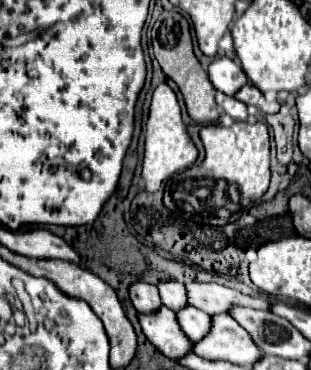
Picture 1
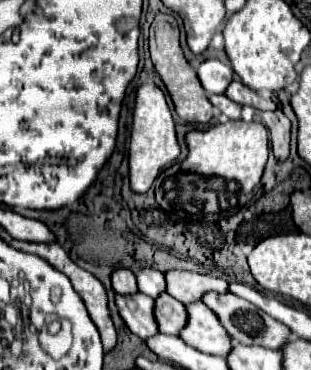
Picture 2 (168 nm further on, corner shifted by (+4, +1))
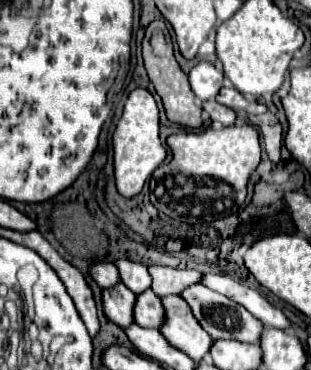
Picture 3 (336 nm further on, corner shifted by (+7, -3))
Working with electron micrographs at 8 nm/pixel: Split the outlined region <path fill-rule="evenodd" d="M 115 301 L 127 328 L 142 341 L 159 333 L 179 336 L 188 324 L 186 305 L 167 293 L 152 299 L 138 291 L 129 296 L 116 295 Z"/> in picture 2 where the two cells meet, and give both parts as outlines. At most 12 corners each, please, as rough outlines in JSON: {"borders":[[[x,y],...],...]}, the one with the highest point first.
{"borders":[[[116,295],[127,328],[147,341],[159,334],[155,299]],[[167,293],[155,298],[159,333],[179,336],[186,305]]]}

